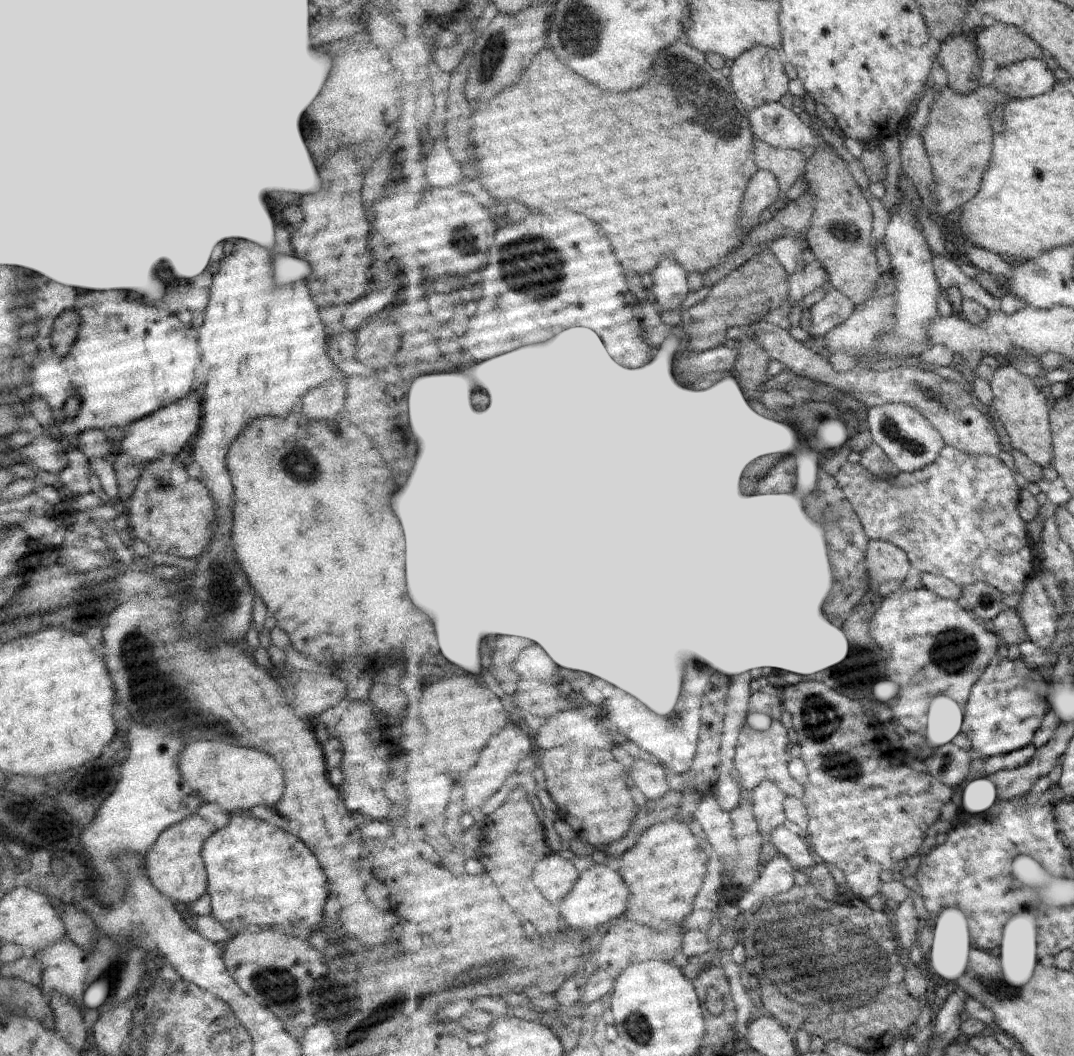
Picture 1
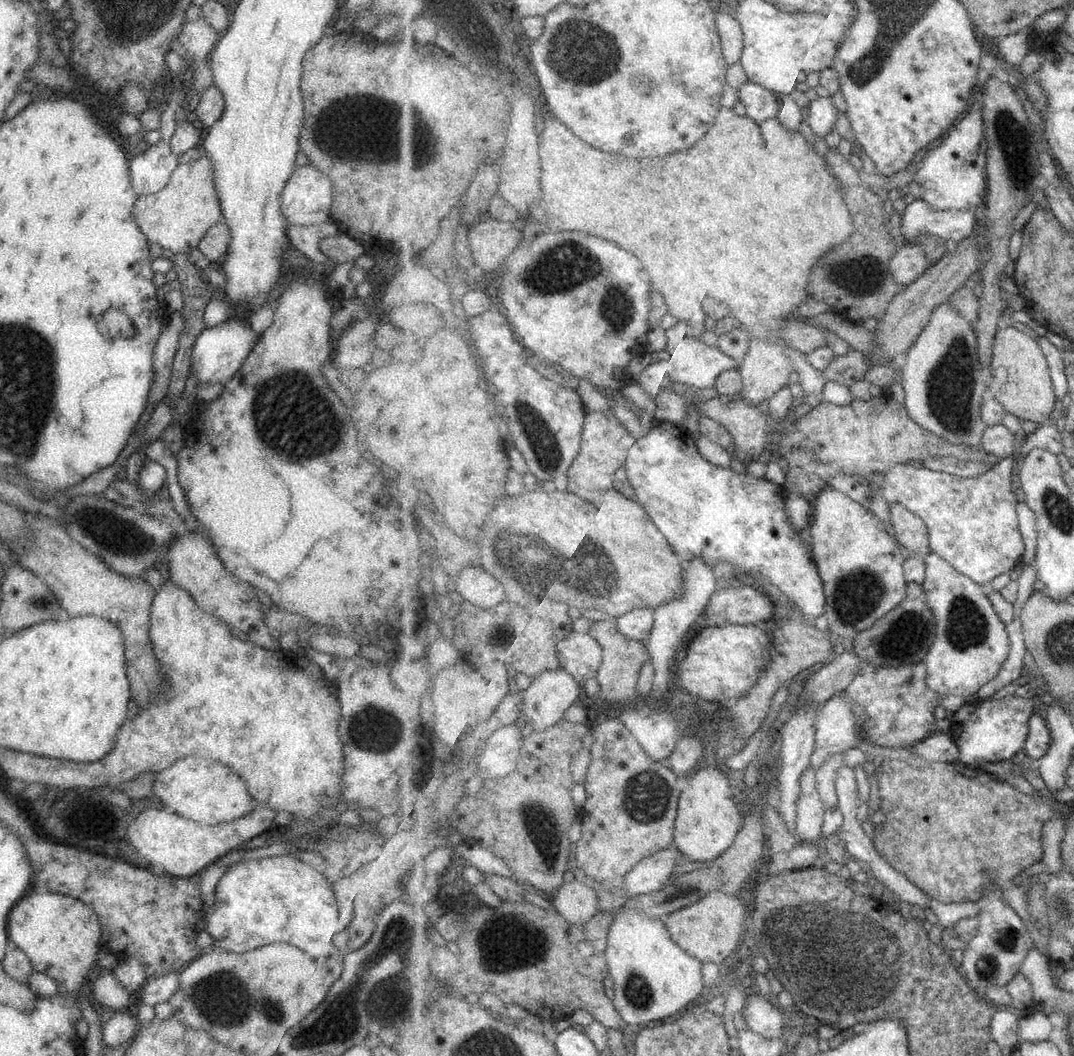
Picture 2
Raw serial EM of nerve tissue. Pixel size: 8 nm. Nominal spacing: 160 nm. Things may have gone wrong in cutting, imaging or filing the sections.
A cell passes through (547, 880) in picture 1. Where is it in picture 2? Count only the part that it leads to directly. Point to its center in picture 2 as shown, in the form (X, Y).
(579, 904)

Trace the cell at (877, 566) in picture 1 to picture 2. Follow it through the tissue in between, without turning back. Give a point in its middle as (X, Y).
(911, 531)

